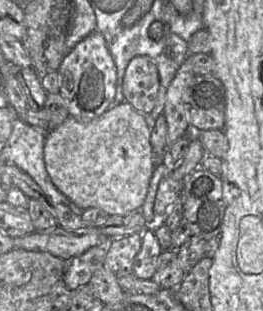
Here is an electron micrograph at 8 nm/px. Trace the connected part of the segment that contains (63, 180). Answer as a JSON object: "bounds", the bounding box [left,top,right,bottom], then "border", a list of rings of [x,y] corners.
{"bounds":[44,102,155,216],"border":[[[128,102],[113,104],[103,115],[90,122],[68,117],[50,130],[44,143],[44,162],[55,187],[81,209],[100,208],[109,215],[124,216],[140,210],[144,204],[149,183],[155,169],[155,156],[150,143],[151,130],[145,115]]]}

